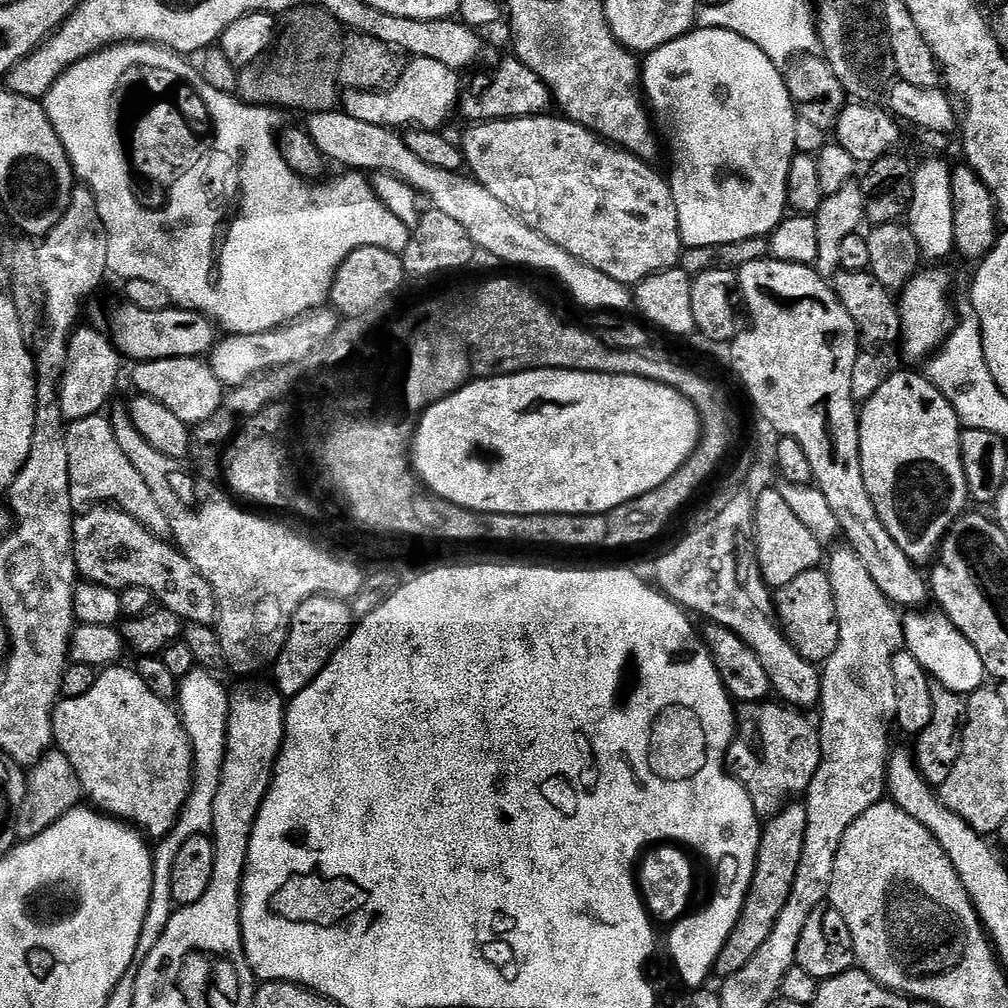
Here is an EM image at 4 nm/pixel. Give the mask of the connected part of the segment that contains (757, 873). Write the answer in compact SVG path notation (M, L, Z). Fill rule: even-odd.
M800 802L785 803L783 810L763 825L752 884L748 887L742 914L726 946L722 946L722 954L718 954L716 959L714 972L717 977L727 978L738 974L742 966L746 966L746 962L758 954L758 946L770 938L770 930L774 930L774 922L778 922L778 914L782 914L782 906L786 906L786 898L790 898L790 890L798 874L798 862L802 862L805 838L806 810Z

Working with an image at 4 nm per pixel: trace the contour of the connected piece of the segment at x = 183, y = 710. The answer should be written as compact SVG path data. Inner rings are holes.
M193 670L178 684L178 715L184 724L192 747L192 789L180 811L180 817L168 836L155 845L152 854L154 882L150 890L150 906L142 922L142 934L138 938L141 953L146 953L156 945L158 938L166 930L174 911L170 894L170 877L174 875L174 854L190 838L207 836L214 822L214 794L218 794L218 782L222 778L222 762L226 754L228 737L228 698L229 689L223 688L208 670Z

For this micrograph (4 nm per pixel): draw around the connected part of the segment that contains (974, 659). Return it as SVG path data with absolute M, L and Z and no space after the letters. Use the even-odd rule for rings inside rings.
M912 610L903 615L903 645L935 683L961 696L969 696L985 685L988 675L982 658L947 615L939 610L928 611Z

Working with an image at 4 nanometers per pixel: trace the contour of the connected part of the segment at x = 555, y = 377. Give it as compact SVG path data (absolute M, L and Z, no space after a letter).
M535 368L525 372L515 372L509 376L503 374L487 378L476 378L467 382L456 392L452 392L438 401L434 401L419 414L420 425L410 439L410 467L419 483L431 495L450 502L454 506L469 508L475 512L497 512L511 516L537 516L538 514L594 514L603 516L613 512L618 506L658 490L666 478L670 478L691 456L702 435L700 415L696 407L678 390L668 388L646 378L637 376L619 376L601 372L579 372L561 368Z

